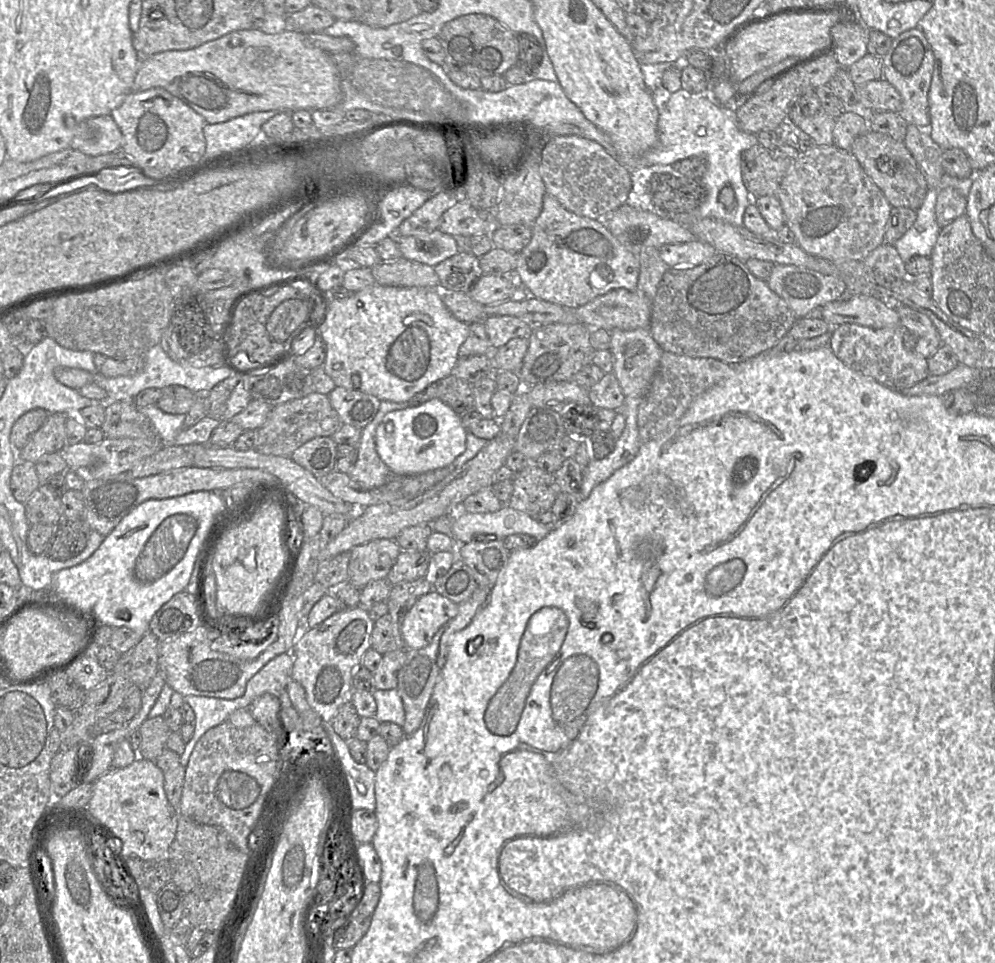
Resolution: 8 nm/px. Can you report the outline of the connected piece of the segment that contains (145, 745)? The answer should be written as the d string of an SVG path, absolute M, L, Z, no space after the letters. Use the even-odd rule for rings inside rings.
M163 716L147 718L139 727L141 743L138 756L148 760L155 760L166 748L166 741L170 729Z

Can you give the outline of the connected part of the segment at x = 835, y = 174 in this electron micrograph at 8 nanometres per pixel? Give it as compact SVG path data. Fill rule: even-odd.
M835 145L815 146L813 149L801 154L793 160L792 167L782 180L777 190L779 199L785 215L785 224L795 234L796 243L808 254L822 258L827 261L835 260L856 260L864 261L868 255L878 246L885 243L885 232L892 206L881 191L881 189L869 178L860 165L857 158L848 150L842 150Z

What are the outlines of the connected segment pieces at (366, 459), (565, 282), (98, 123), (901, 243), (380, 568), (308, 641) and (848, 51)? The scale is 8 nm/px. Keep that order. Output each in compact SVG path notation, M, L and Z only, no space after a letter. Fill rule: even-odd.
M381 401L373 420L362 429L357 445L357 461L347 472L353 480L366 487L379 487L387 483L390 479L391 470L381 460L376 451L376 429L388 412L414 406L418 405L411 405L410 402Z
M550 193L543 197L540 215L532 225L532 237L518 254L518 263L514 271L515 280L523 286L531 297L577 309L598 296L616 289L637 291L640 272L638 256L628 251L608 230L603 220L594 220L579 216L566 208Z
M111 115L90 117L75 128L70 148L95 157L122 147L123 135Z
M930 188L923 204L917 210L917 219L913 226L898 239L894 247L904 263L913 256L931 257L941 227L936 220L936 202L938 188Z
M375 539L350 551L348 581L363 588L367 583L386 579L401 549L393 539Z
M356 606L338 610L319 625L305 628L298 635L293 645L291 678L303 687L309 706L324 723L330 723L340 706L349 700L353 673L371 647L373 625L368 611Z
M859 21L833 26L834 54L841 67L848 68L868 53L869 30Z

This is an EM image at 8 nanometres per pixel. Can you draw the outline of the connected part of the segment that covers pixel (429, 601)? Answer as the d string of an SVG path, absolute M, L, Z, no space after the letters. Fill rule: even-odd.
M435 590L421 596L405 614L400 633L408 649L426 647L435 633L458 613L459 604Z

